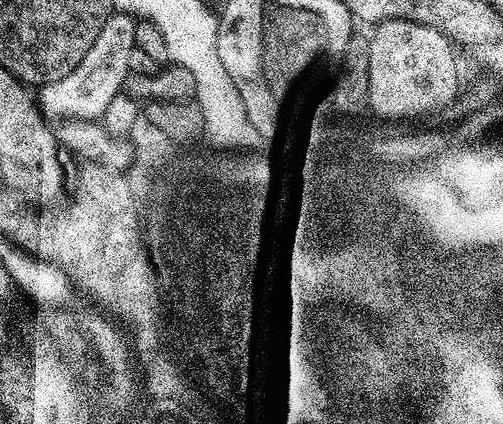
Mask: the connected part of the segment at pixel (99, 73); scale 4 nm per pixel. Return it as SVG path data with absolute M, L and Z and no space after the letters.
M104 33L96 37L96 45L92 45L84 61L72 73L68 73L68 77L41 84L39 91L42 92L39 93L37 102L43 116L50 119L96 119L105 114L114 97L123 94L126 76L130 74L128 57L136 47L136 37L133 33L110 34Z

